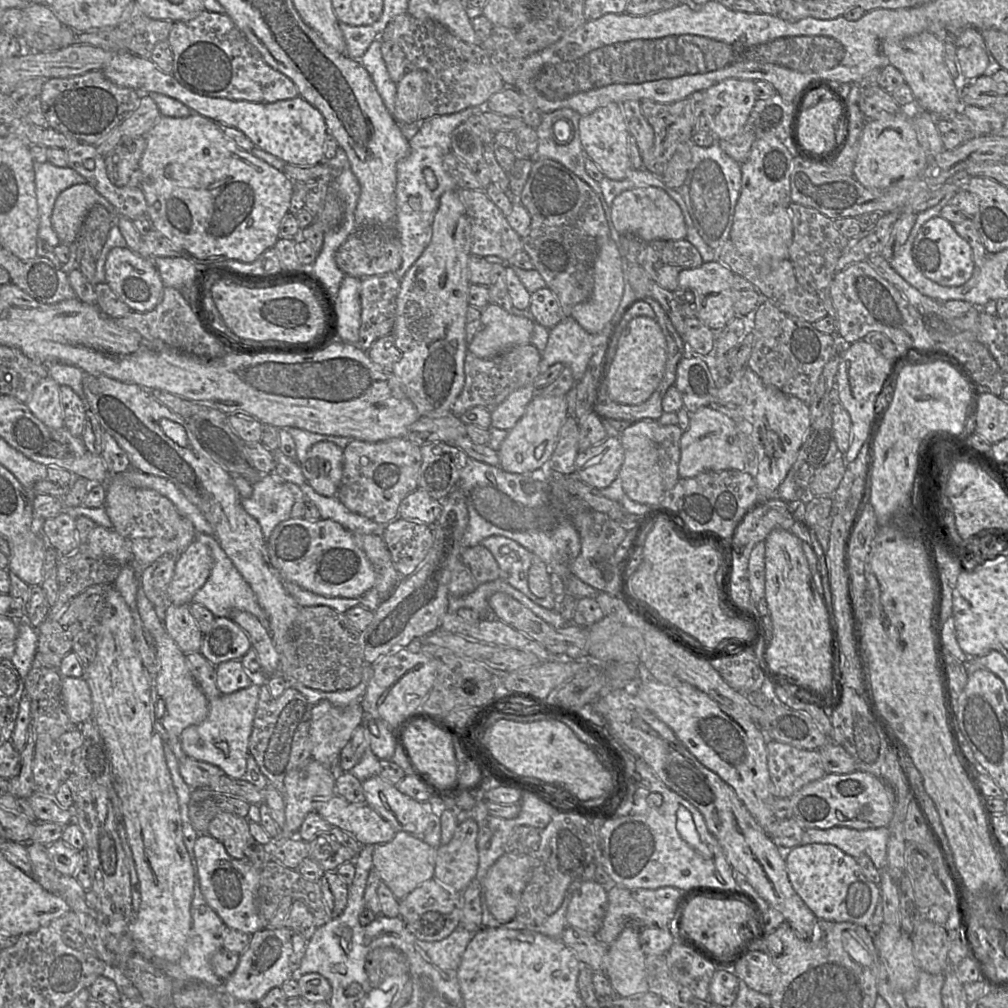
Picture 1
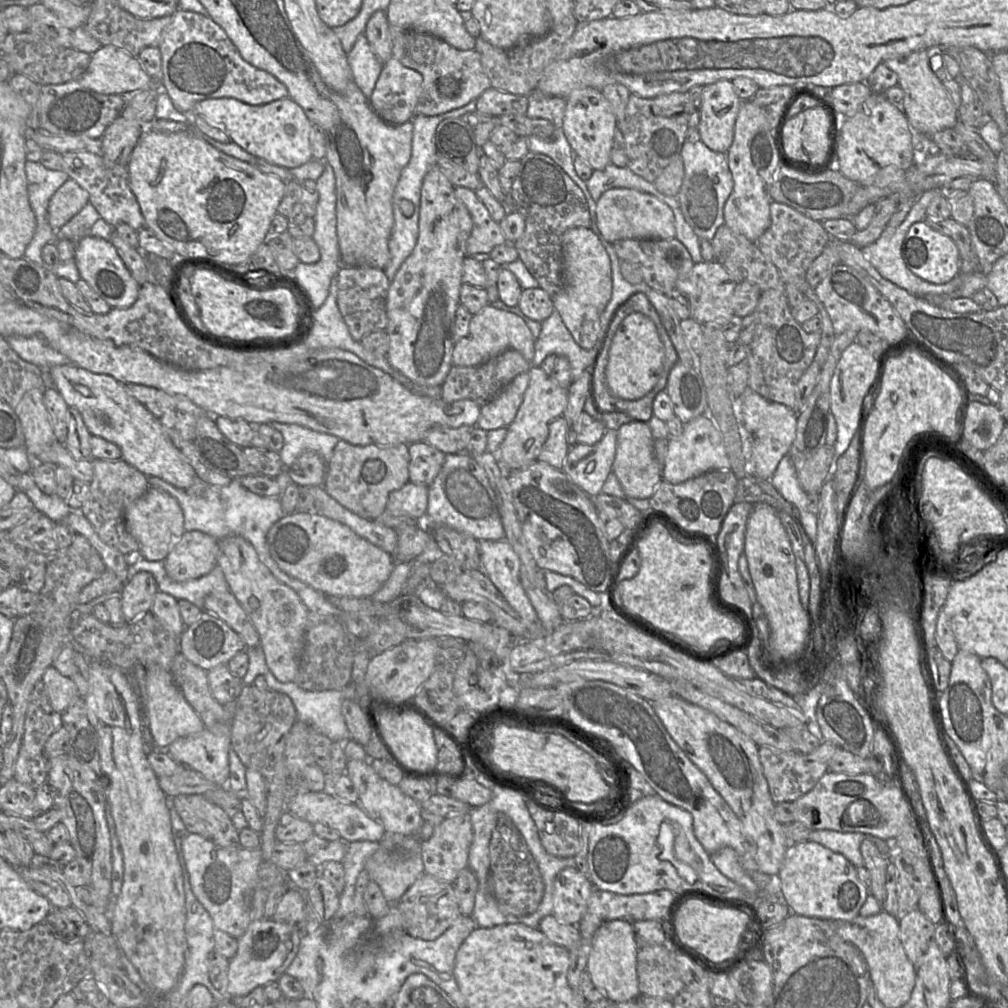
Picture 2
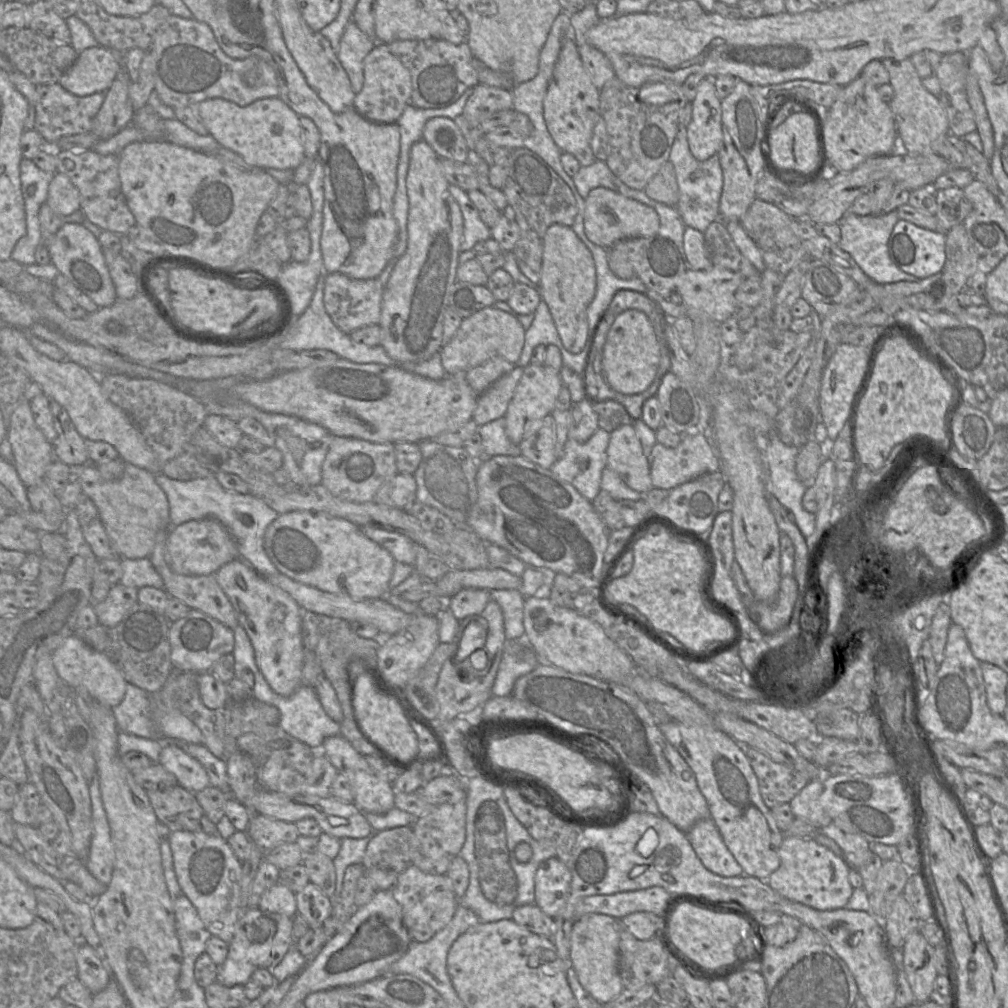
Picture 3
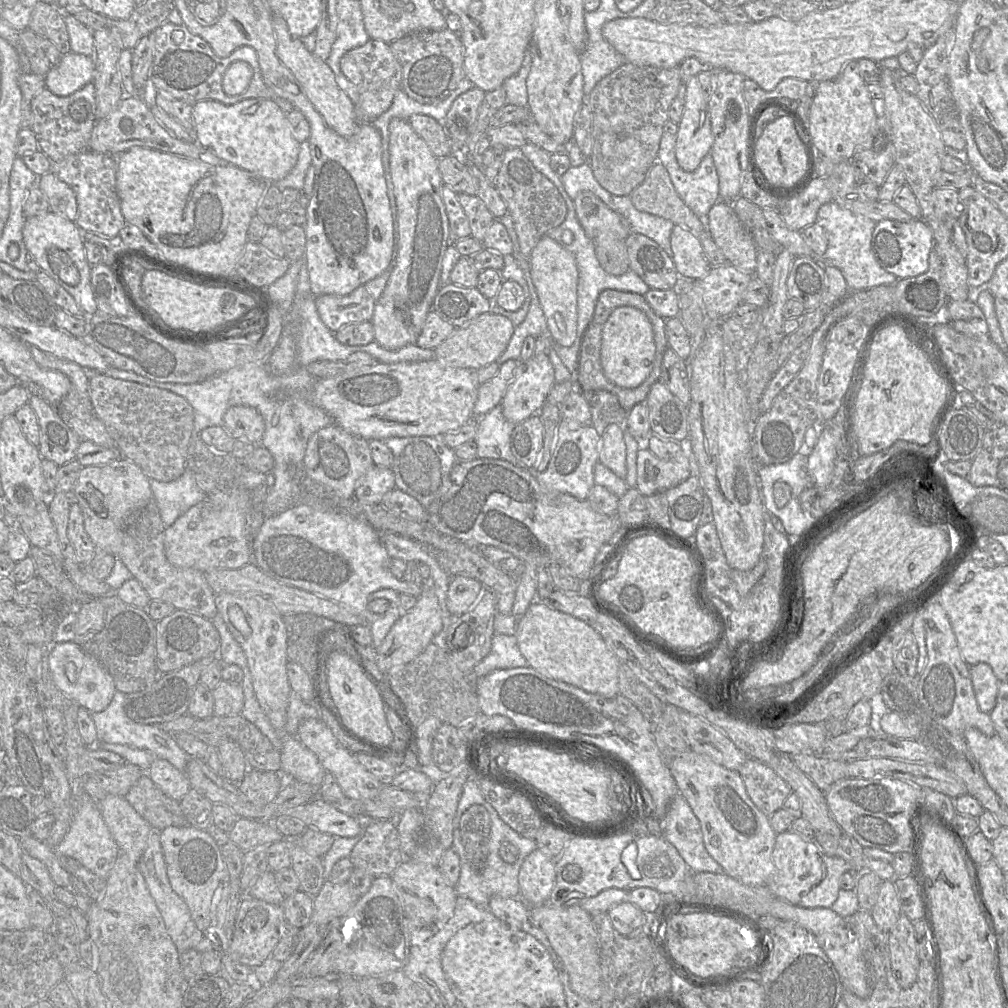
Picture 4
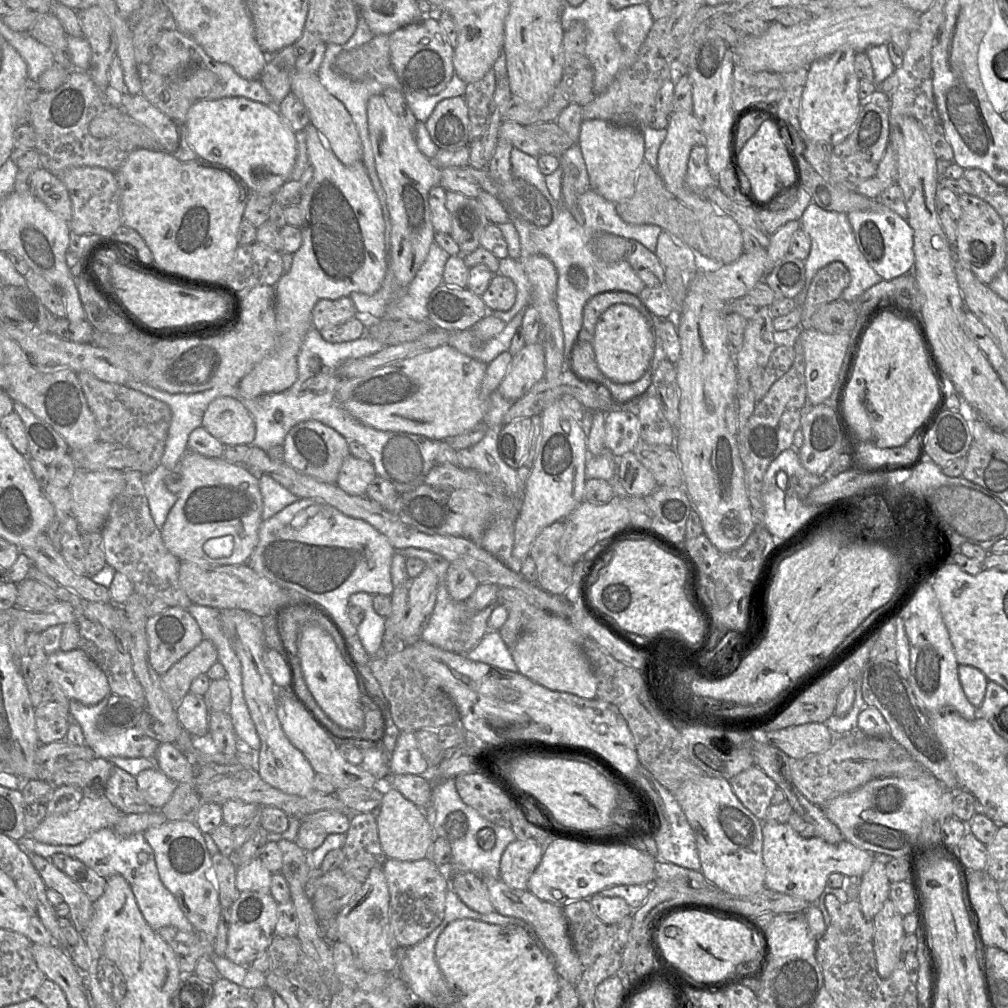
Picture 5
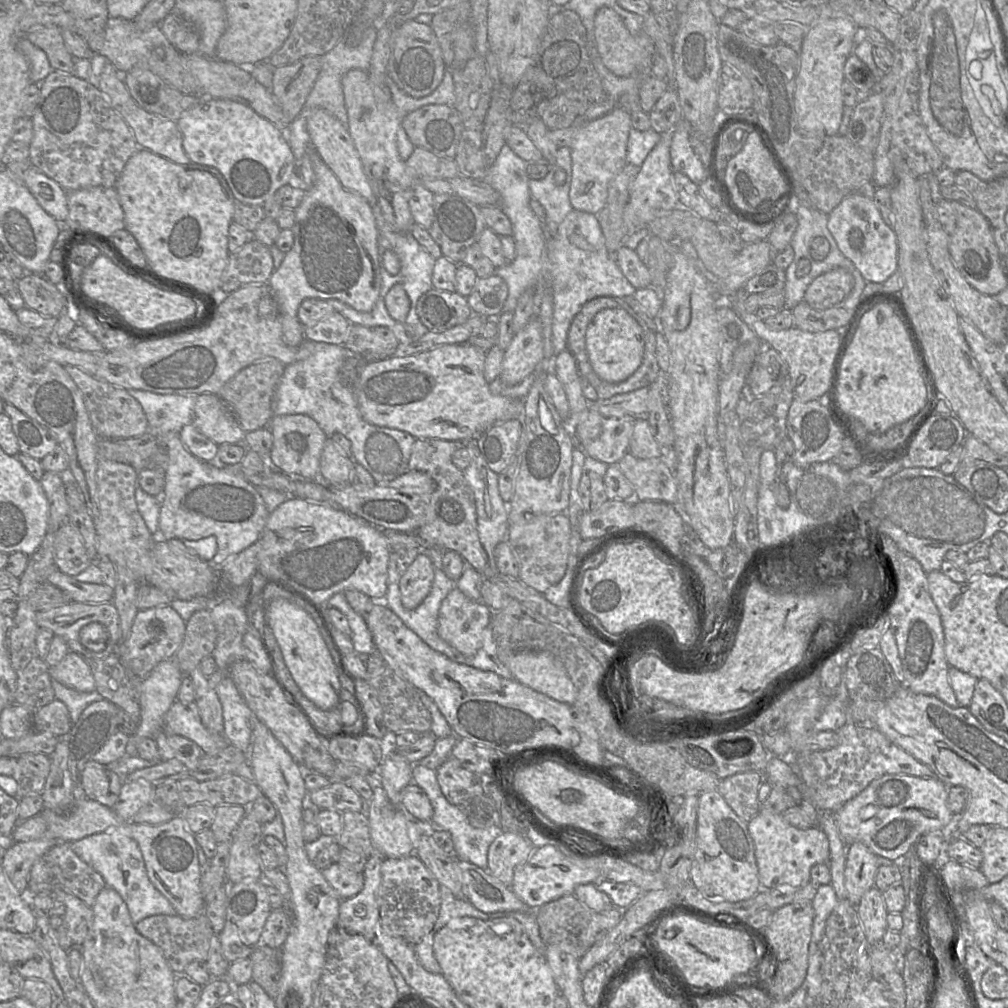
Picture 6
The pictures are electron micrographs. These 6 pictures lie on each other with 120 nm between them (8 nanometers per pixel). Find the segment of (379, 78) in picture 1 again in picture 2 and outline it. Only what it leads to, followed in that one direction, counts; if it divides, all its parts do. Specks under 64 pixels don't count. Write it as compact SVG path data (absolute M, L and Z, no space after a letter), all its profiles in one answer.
M364 34L357 37L347 53L352 79L364 95L369 98L382 70L383 63L374 54Z

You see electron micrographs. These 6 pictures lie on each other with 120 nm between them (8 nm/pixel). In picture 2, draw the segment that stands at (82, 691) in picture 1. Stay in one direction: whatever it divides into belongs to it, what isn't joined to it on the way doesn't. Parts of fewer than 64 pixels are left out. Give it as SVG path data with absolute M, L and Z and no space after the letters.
M54 666L46 669L41 680L45 684L52 707L60 714L74 698L80 696L75 682L59 673Z

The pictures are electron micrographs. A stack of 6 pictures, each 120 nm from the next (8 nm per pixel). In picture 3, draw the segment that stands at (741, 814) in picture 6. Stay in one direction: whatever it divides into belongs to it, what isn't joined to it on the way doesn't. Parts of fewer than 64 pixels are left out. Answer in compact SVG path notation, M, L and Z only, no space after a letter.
M744 747L744 752L757 777L761 798L769 809L789 803L810 781L799 771L776 763L753 748Z

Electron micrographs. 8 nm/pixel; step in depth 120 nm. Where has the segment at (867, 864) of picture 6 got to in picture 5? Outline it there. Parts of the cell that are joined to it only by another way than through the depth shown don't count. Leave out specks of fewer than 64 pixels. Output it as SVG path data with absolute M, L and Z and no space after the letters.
M874 860L870 868L859 878L859 905L863 916L872 920L889 899L890 884L885 865Z

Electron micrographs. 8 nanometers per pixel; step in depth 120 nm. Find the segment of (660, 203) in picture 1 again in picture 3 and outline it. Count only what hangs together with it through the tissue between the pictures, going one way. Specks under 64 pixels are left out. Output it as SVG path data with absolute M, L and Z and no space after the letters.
M595 188L585 198L584 232L590 242L600 247L611 249L625 239L656 236L659 225L659 216L653 208L610 189Z

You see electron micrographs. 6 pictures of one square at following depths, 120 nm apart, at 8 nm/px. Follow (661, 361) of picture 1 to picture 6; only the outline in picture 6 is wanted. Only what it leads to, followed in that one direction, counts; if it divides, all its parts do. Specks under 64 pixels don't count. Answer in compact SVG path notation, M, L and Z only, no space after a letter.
M621 308L599 311L586 331L586 350L594 372L604 381L621 382L641 365L645 350L644 332L638 321Z

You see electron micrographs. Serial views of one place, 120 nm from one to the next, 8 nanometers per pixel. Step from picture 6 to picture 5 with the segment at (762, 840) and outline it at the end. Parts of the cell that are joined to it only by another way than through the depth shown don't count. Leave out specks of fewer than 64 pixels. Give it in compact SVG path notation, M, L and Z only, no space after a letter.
M763 822L762 838L762 857L766 869L765 887L810 903L815 903L823 895L831 873L860 878L874 861L873 854L845 840L829 844L817 836L801 837L788 823Z

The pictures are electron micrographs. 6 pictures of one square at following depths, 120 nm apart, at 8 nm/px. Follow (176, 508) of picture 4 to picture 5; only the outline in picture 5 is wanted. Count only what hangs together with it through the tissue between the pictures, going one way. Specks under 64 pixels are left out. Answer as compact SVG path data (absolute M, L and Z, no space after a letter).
M159 465L153 472L142 476L150 513L159 530L162 529L170 510L177 501L177 494L170 492L165 485L165 478L169 473L170 470Z

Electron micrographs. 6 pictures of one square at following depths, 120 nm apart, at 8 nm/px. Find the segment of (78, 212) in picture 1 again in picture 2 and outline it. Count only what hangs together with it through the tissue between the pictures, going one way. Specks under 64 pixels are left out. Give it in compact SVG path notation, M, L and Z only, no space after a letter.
M69 178L51 196L48 222L56 232L89 202L89 193Z

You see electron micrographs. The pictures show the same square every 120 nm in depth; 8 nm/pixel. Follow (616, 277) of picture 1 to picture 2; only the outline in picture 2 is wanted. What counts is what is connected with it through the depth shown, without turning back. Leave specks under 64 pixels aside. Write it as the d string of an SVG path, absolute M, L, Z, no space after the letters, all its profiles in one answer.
M589 228L567 229L562 237L563 289L552 297L555 310L575 342L583 349L591 349L597 342L600 317L612 295L612 271L609 255L601 238Z

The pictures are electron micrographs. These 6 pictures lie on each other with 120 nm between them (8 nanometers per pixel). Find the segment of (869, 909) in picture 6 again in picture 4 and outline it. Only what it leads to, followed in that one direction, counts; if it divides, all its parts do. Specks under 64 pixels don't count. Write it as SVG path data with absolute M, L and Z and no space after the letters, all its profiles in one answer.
M902 914L887 937L893 974L903 988L908 988L917 982L921 963L913 922Z

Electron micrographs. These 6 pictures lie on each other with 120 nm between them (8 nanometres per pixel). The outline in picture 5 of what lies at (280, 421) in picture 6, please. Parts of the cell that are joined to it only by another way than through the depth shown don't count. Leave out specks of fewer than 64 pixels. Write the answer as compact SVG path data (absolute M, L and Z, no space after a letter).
M307 420L293 426L282 444L283 462L320 482L336 484L346 457L350 456L348 441L337 431L320 421Z

